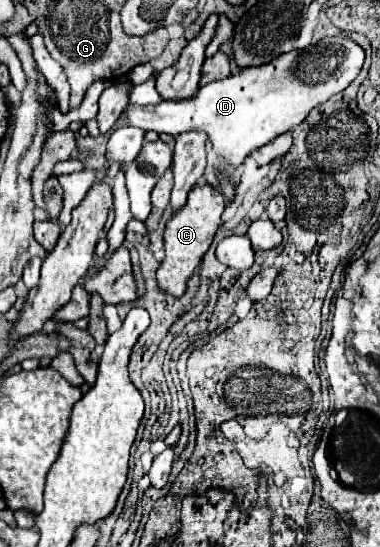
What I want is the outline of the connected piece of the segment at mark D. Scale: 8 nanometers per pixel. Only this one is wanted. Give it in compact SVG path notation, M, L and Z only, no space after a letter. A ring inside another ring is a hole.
M348 36L324 38L304 50L290 50L264 66L240 68L232 76L202 86L196 96L188 100L162 100L154 106L130 104L124 112L132 126L142 130L166 132L178 136L188 130L204 130L216 152L232 168L240 166L246 156L274 140L276 136L296 128L308 112L330 96L346 90L360 74L364 64L364 50Z

